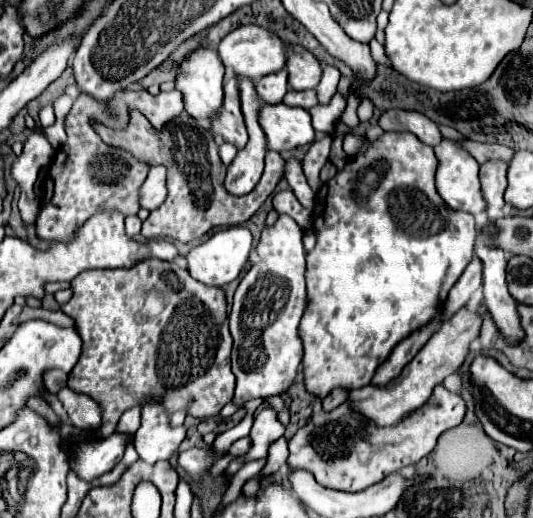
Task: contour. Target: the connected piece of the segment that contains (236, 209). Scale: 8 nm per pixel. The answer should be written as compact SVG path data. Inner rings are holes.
M129 111L129 123L125 129L111 131L109 127L101 125L99 121L93 121L93 129L101 135L101 139L107 145L121 145L123 149L129 149L141 161L149 161L149 165L165 165L167 167L167 189L169 195L165 203L151 211L151 215L145 219L141 235L145 239L153 237L171 237L183 243L195 241L209 233L215 227L227 227L227 225L241 225L245 223L261 205L263 201L275 191L277 183L283 179L285 171L285 159L279 153L267 153L265 157L265 171L259 179L257 187L243 197L229 195L223 189L223 163L217 155L217 143L213 141L211 133L207 129L201 129L193 117L183 113L181 117L173 119L169 125L165 125L163 131L149 129L147 131L147 119L139 111Z

